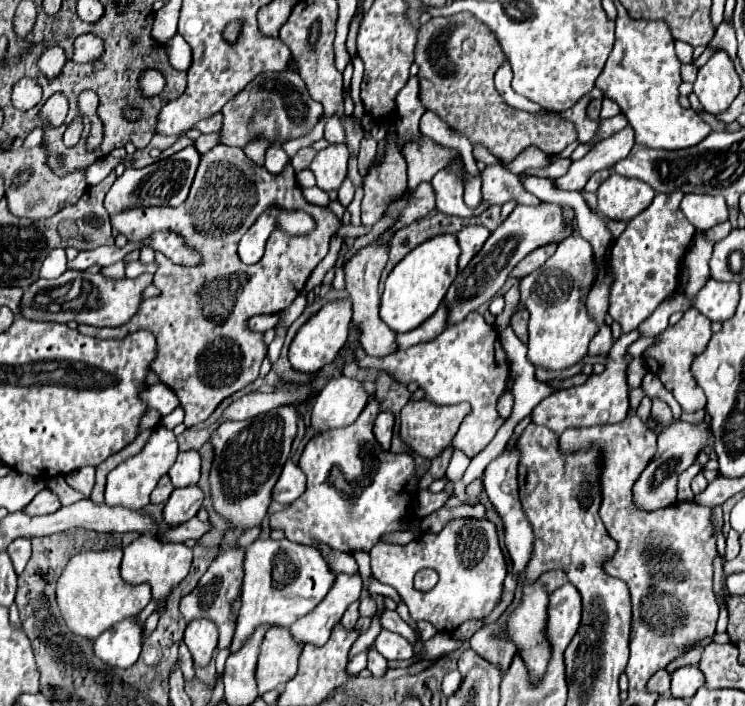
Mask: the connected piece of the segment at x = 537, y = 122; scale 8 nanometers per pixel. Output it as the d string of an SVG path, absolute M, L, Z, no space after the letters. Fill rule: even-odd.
M460 12L448 18L432 18L418 30L418 42L416 42L416 58L414 62L422 72L420 78L420 102L426 110L438 114L454 132L464 134L472 146L482 144L486 146L494 156L502 156L502 162L514 160L526 146L538 146L546 154L560 154L568 144L576 140L576 130L572 122L552 116L534 116L516 108L510 108L508 104L498 98L498 92L494 88L494 72L504 60L504 52L500 44L494 40L494 34L486 24L482 24L474 14Z

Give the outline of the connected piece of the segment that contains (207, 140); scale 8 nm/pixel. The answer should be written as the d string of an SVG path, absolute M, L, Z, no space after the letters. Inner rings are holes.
M214 132L214 134L202 134L194 144L198 146L198 152L206 154L210 148L214 148L218 142L220 142L220 136L222 132Z

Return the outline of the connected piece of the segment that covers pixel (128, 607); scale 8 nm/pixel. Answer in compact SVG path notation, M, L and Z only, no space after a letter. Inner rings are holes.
M120 548L104 552L82 552L76 554L64 568L56 584L56 604L60 608L64 624L72 634L96 640L114 624L136 616L150 602L148 584L130 586L120 578L120 560Z

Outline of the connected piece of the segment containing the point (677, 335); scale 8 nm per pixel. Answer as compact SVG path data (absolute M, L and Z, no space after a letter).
M688 308L684 312L682 320L674 326L668 326L664 332L656 334L656 342L652 346L648 346L642 354L642 358L646 360L648 372L652 372L654 376L660 378L660 382L666 386L666 390L670 390L674 394L674 398L678 400L678 404L682 406L684 412L696 412L706 406L706 396L698 388L696 380L692 378L690 360L706 348L710 336L712 336L710 320L706 316L702 316L696 308Z

